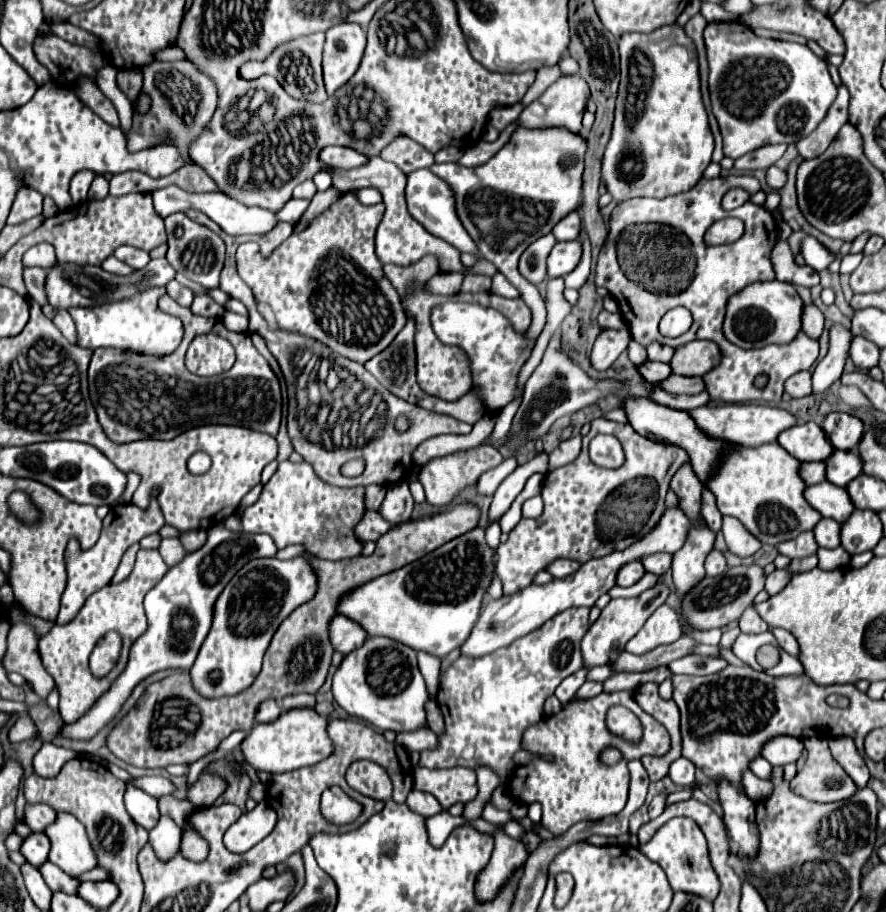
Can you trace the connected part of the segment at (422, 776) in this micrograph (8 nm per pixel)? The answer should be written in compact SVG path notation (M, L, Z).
M417 768L413 788L433 794L447 810L455 802L467 802L477 796L477 778L469 768Z

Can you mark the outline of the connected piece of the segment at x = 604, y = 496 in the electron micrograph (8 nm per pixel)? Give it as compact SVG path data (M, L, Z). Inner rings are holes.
M607 418L593 420L589 434L583 438L581 454L571 464L561 466L561 468L557 468L557 470L553 470L545 476L543 490L541 490L541 498L545 502L543 514L539 518L533 518L533 520L521 518L521 522L509 532L509 540L505 544L499 544L499 548L497 548L497 576L503 582L503 594L507 596L507 594L513 594L513 592L519 592L527 584L531 584L535 574L543 572L553 560L569 558L569 560L587 562L591 558L599 558L599 556L611 554L615 550L623 550L629 544L633 544L635 540L639 540L661 518L661 514L665 510L665 494L667 494L671 476L687 460L689 460L689 456L683 448L643 438L637 432L633 432L631 424L617 424L617 422L607 420ZM597 434L613 434L615 438L619 438L619 442L623 444L625 456L627 456L625 464L621 468L605 470L605 468L599 468L591 462L587 446L589 446L589 440L595 438ZM601 504L603 504L603 536L597 530L599 528L597 520L599 520Z

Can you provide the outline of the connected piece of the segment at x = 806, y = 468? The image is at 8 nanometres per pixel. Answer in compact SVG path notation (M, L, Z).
M805 462L801 464L801 478L805 484L819 484L825 480L825 464L823 462Z

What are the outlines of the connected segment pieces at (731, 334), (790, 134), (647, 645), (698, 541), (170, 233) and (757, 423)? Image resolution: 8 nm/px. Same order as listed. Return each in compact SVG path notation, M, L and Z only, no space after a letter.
M779 280L755 282L729 300L723 332L739 348L789 344L801 332L801 308L805 308L805 304L799 298L793 284L783 284Z
M741 22L707 24L705 44L709 58L711 106L723 134L723 152L729 158L739 158L765 144L799 142L821 124L821 120L825 118L827 110L831 108L837 96L837 88L829 76L827 64L821 58L817 58L809 46L759 38L753 34L751 28L743 26Z
M663 604L649 616L645 626L635 634L635 638L627 642L625 650L629 650L631 654L645 654L661 644L675 642L681 634L683 632L679 616L673 608Z
M695 526L689 530L685 546L673 554L673 584L679 596L691 592L703 578L705 568L703 562L707 554L713 550L715 534L705 526Z
M175 212L173 216L165 218L165 228L167 228L167 244L161 244L157 248L151 250L151 258L163 258L167 252L167 260L169 264L183 274L185 278L205 286L205 288L217 288L219 286L219 272L223 268L223 260L225 260L225 244L223 240L211 232L209 228L193 222L185 212Z
M725 403L717 404L717 406L701 406L689 412L697 426L713 436L713 438L721 438L733 444L741 444L741 446L761 446L767 442L777 442L777 436L785 430L785 428L793 428L793 424L797 424L795 416L783 408L775 408L775 406L763 406L763 404L751 403Z

